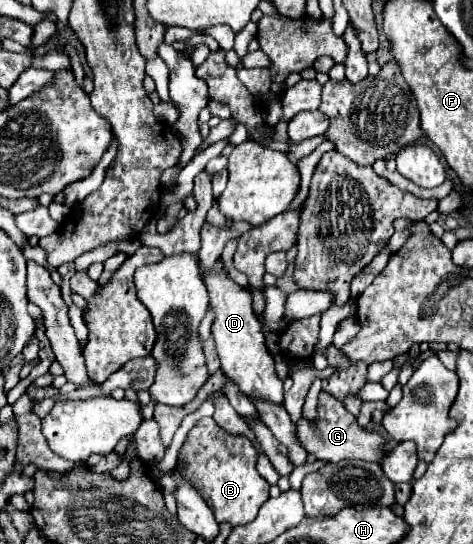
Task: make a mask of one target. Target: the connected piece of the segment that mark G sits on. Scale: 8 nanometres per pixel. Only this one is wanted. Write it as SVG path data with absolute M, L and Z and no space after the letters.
M320 392L320 398L318 398L316 422L306 422L306 418L302 416L298 422L294 422L294 426L296 426L296 438L300 446L304 446L306 452L314 454L316 458L324 458L330 462L340 462L350 458L380 462L384 456L384 450L382 450L384 440L376 432L368 432L362 426L358 426L356 418L344 408L344 404L326 392Z

